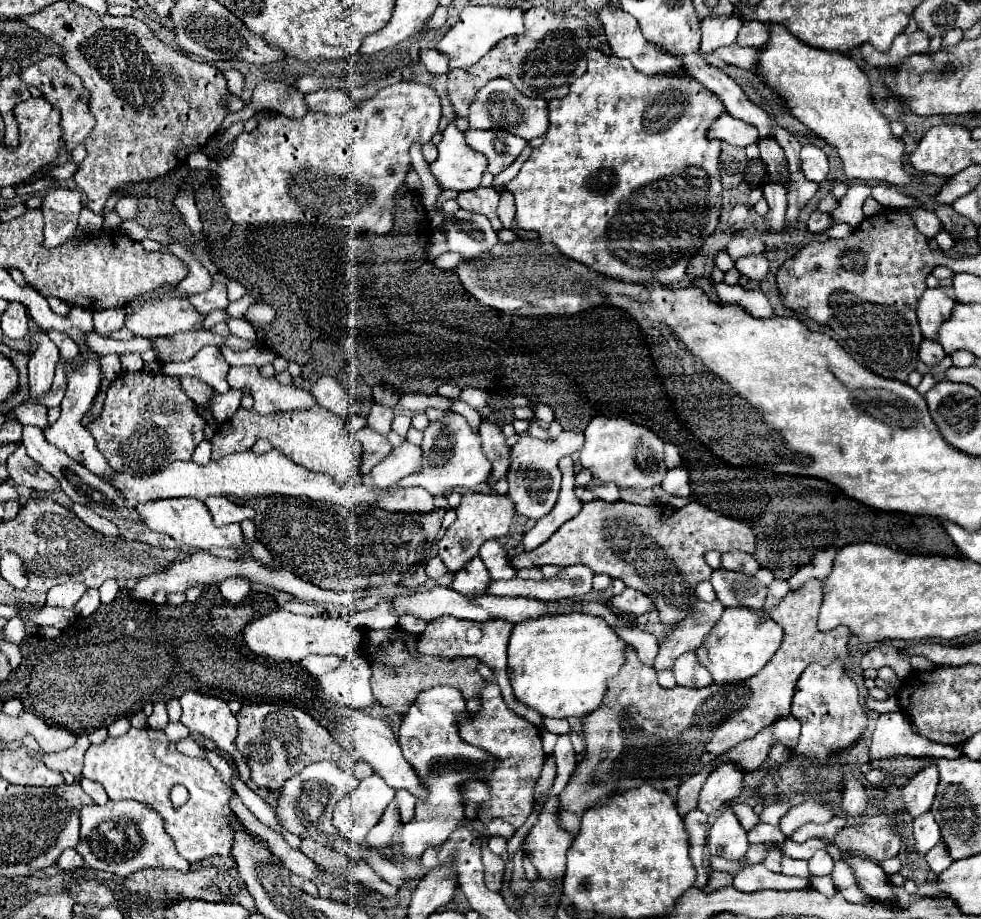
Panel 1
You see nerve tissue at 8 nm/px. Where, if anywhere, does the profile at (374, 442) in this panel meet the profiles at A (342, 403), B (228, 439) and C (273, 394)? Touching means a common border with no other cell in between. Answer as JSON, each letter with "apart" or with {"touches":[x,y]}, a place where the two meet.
{"A":"apart","B":{"touches":[362,455]},"C":"apart"}

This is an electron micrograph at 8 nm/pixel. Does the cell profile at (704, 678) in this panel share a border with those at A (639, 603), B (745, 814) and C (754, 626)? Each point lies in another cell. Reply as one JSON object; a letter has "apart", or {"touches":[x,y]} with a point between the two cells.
{"A":"apart","B":"apart","C":{"touches":[704,667]}}

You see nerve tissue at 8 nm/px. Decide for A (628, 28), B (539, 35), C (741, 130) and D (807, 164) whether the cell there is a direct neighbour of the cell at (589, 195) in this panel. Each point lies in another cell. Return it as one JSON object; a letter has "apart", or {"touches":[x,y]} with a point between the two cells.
{"A":{"touches":[640,70]},"B":{"touches":[574,79]},"C":{"touches":[710,127]},"D":"apart"}

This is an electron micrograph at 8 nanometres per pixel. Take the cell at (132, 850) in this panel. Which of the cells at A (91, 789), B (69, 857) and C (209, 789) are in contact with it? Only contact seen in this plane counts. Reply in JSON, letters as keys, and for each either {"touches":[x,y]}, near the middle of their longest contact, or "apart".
{"A":{"touches":[102,804]},"B":{"touches":[80,856]},"C":{"touches":[163,823]}}

